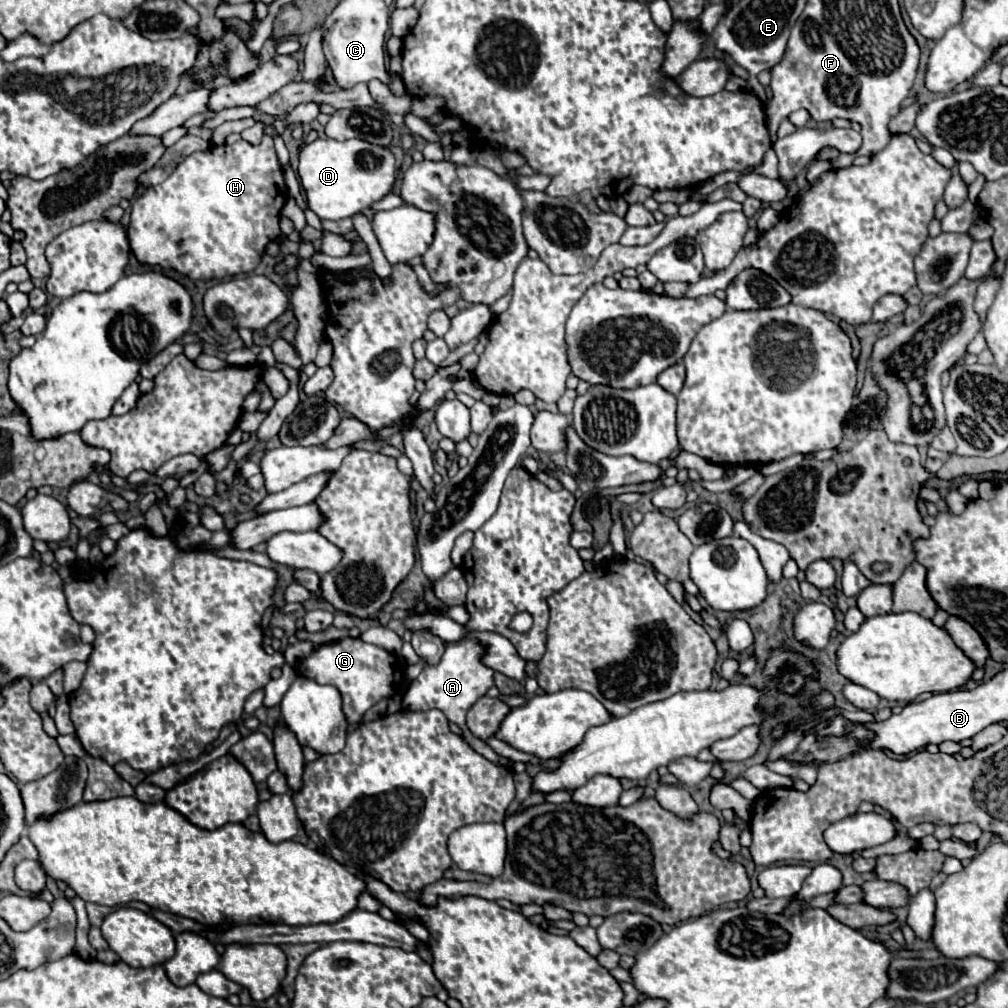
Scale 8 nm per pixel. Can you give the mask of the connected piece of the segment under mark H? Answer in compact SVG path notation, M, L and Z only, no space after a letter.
M263 135L259 145L251 145L247 141L237 141L235 145L211 145L207 151L197 151L191 153L189 157L185 157L183 163L179 163L175 167L175 171L159 185L155 187L147 187L143 191L143 195L139 195L131 207L131 223L129 223L129 241L131 241L131 251L135 253L135 257L141 263L149 263L149 265L161 265L161 267L171 267L175 271L179 271L181 275L187 275L189 279L201 279L201 281L209 281L209 279L223 279L223 277L231 277L231 275L243 275L243 273L251 273L259 263L261 257L265 253L267 243L275 241L281 235L279 229L279 217L281 217L281 209L287 203L289 191L285 187L285 179L283 179L283 167L277 161L277 153L275 153L275 145L273 145L273 137Z

